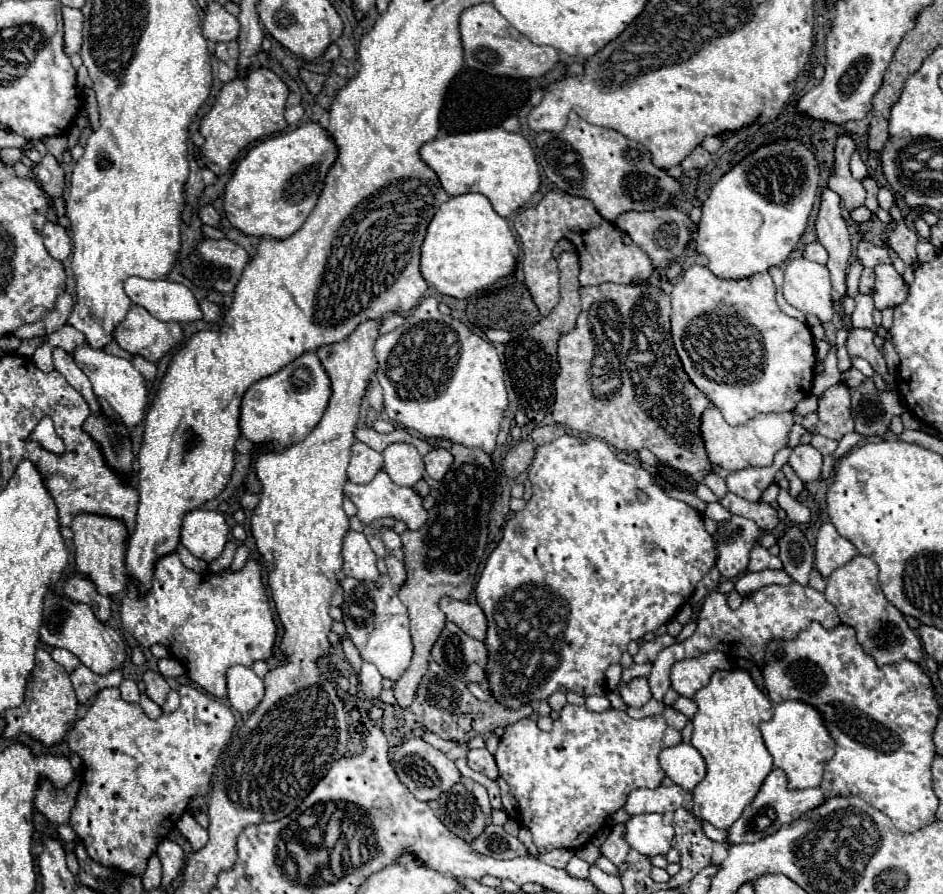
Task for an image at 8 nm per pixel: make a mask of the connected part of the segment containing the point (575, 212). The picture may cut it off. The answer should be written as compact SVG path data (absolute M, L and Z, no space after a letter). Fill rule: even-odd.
M548 191L536 207L528 207L514 217L514 227L524 251L524 281L540 315L548 315L560 299L559 270L552 254L560 239L570 239L576 245L580 257L580 281L584 287L602 283L638 283L646 281L654 271L650 257L634 243L624 245L618 229L604 227L594 231L594 207L592 201L584 197L574 197L564 191Z

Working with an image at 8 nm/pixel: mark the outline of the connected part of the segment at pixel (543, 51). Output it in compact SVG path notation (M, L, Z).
M478 3L462 11L460 15L460 37L464 47L464 63L470 69L478 69L490 75L506 75L506 77L542 77L548 73L556 61L558 51L552 47L540 47L528 41L524 35L510 29L508 21L494 9L492 3Z

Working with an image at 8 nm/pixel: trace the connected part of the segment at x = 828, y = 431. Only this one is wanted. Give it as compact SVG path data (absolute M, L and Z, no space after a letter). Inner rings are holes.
M844 383L832 385L818 397L818 425L816 433L840 441L846 433L854 431L850 417L850 393Z

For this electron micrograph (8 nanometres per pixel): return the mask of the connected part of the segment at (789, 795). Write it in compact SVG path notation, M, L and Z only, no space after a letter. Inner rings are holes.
M774 769L762 783L760 791L756 793L756 797L752 799L752 803L744 809L742 817L728 829L728 843L756 843L766 835L776 833L782 825L788 825L796 819L800 819L804 813L808 813L810 809L818 807L824 803L824 793L814 787L814 789L796 789L790 791L786 787L786 775L780 769Z

